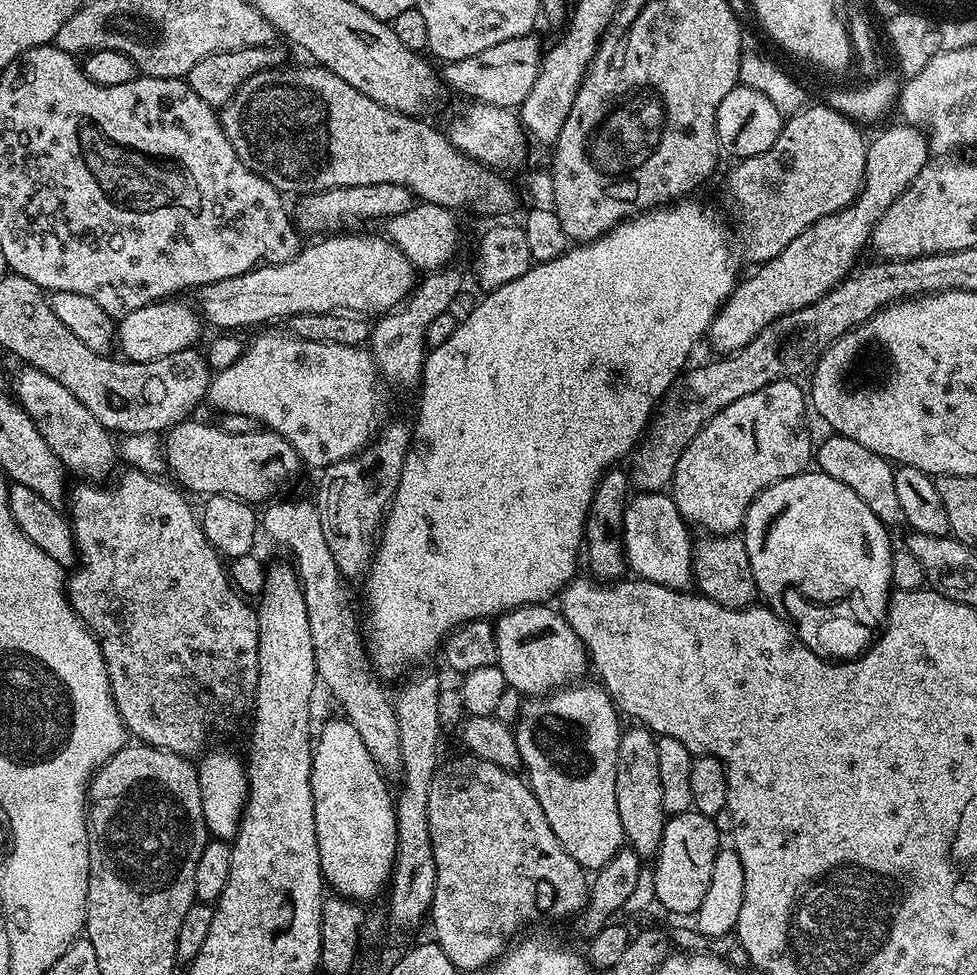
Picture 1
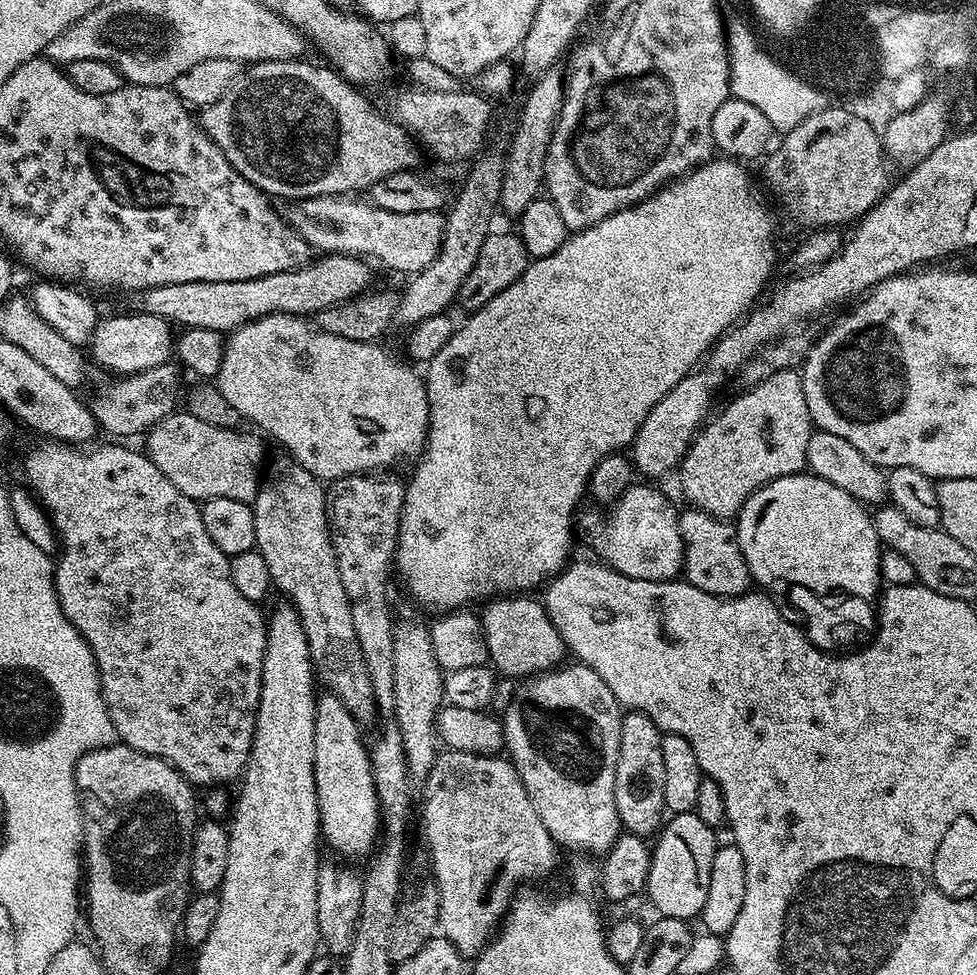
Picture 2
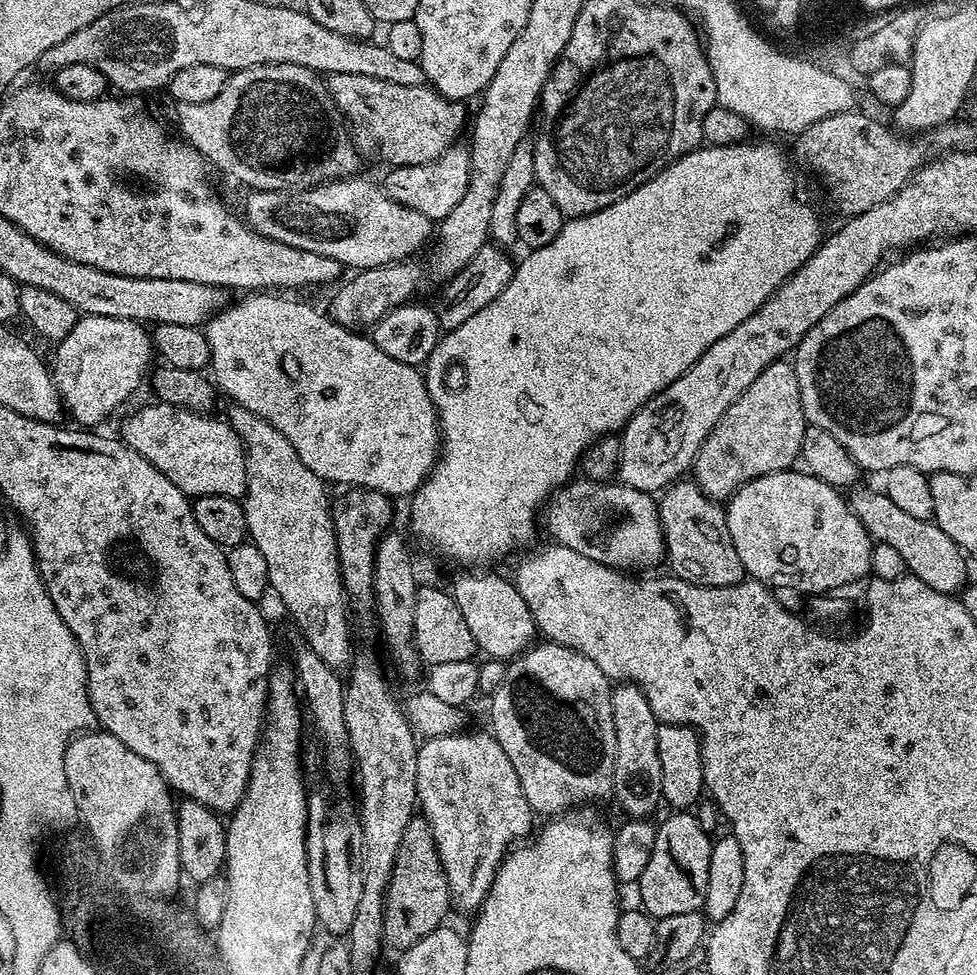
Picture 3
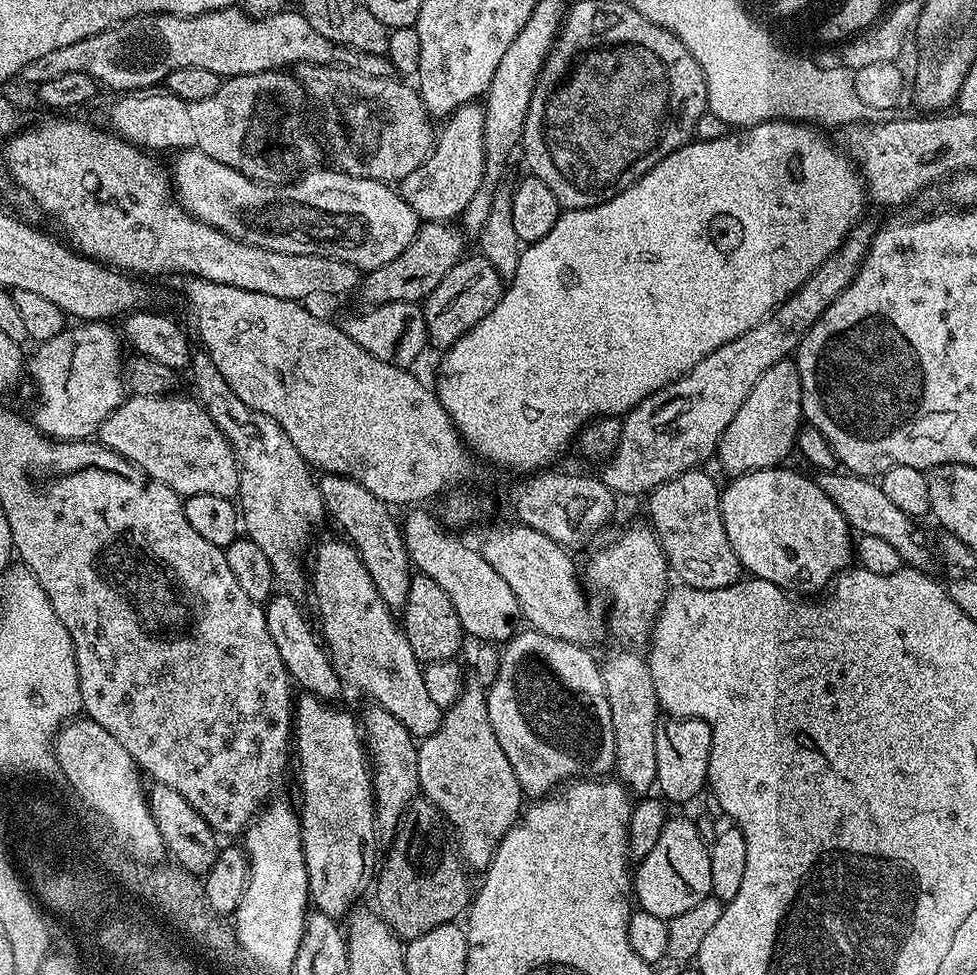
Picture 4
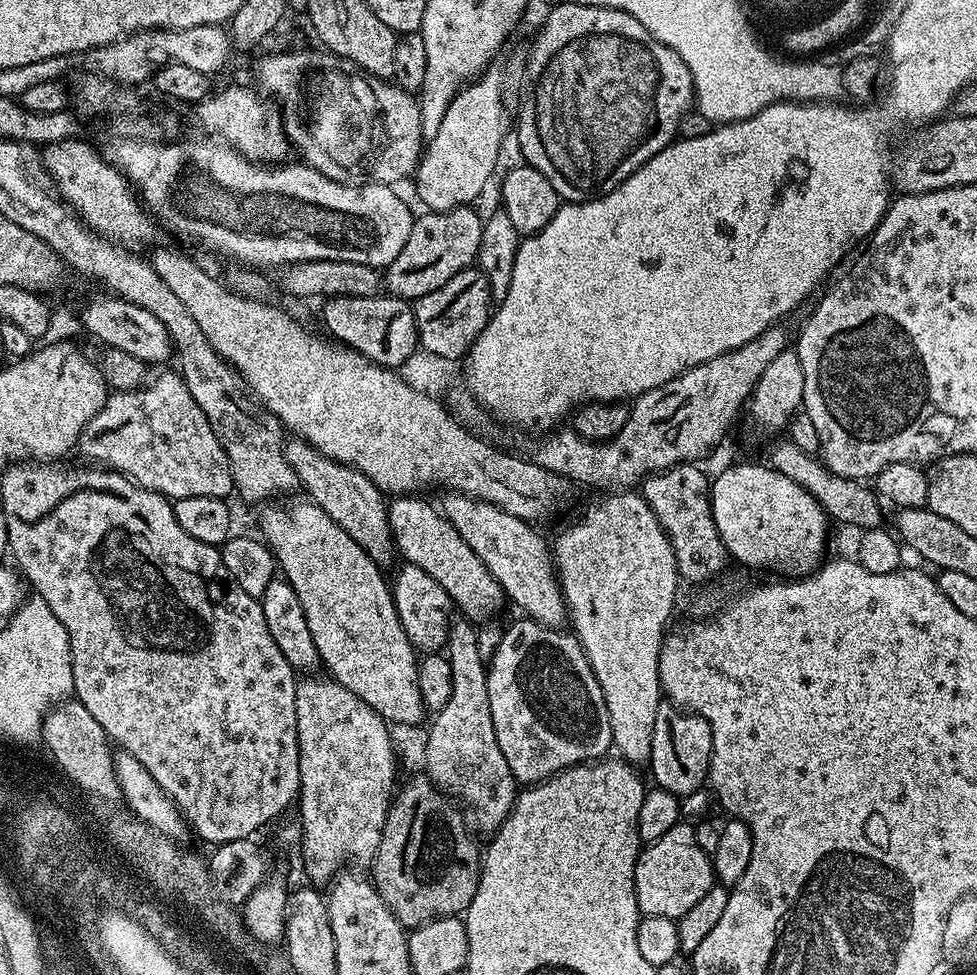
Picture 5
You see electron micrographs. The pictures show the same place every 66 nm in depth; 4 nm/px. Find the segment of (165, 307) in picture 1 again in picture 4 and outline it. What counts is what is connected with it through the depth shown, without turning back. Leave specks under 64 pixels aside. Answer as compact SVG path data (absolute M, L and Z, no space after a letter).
M80 322L54 338L35 345L30 374L36 383L36 409L30 419L53 440L86 440L99 433L102 422L126 399L126 360L120 357L122 336L108 322Z

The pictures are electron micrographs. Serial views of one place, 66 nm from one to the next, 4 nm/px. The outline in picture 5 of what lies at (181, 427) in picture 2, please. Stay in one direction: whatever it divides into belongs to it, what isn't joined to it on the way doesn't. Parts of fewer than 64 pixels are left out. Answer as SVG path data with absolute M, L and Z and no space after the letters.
M176 370L162 373L157 380L149 379L144 387L135 388L132 392L113 391L102 410L98 410L98 414L94 414L94 418L90 418L90 422L80 432L78 452L89 456L92 459L89 461L97 465L123 472L128 479L160 492L173 502L195 496L228 498L234 492L226 450L222 450L222 442L218 442L210 422L206 422L202 406L194 402L194 394L190 394L183 376Z

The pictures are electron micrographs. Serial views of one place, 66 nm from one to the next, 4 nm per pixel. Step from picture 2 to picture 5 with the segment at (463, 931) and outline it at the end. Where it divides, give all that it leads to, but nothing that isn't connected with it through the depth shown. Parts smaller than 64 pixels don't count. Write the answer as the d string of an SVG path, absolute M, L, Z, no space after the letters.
M467 618L453 619L448 627L446 655L450 662L450 702L435 713L428 741L424 744L424 768L429 780L442 792L455 798L467 811L472 811L471 819L487 834L495 833L502 821L510 814L518 795L518 781L506 762L506 754L498 747L498 734L494 734L494 718L490 718L490 694L488 693L488 669L486 662L478 654L477 625Z

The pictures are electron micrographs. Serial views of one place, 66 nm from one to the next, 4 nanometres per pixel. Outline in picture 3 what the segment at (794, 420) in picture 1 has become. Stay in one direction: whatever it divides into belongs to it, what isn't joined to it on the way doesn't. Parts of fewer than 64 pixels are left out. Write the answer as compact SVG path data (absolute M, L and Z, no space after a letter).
M787 359L777 360L750 382L750 390L710 430L690 469L694 482L713 500L724 502L754 478L789 471L800 460L805 427L796 369Z

